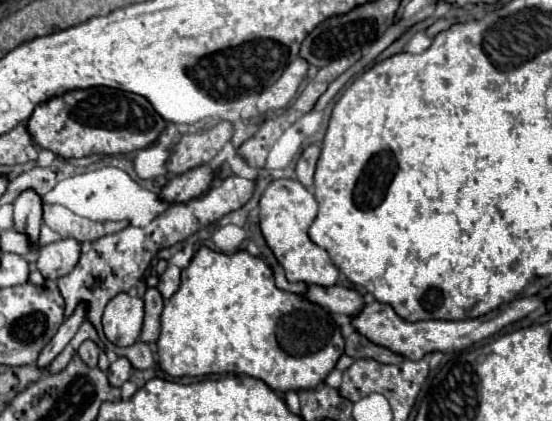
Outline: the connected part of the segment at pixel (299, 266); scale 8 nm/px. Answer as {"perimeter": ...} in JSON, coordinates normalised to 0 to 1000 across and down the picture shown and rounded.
{"perimeter":[[[524,423],[495,428],[476,456],[469,475],[469,494],[473,494],[469,537],[476,565],[487,594],[495,599],[495,608],[502,613],[502,622],[513,632],[524,670],[553,670],[553,675],[578,675],[578,679],[611,675],[614,641],[596,618],[596,603],[574,580],[567,580],[556,561],[556,546],[574,513],[574,475],[549,437]]]}

